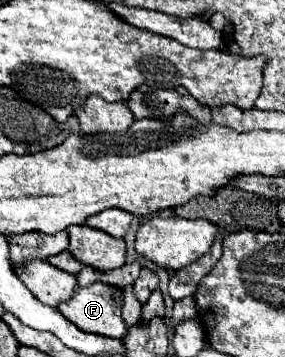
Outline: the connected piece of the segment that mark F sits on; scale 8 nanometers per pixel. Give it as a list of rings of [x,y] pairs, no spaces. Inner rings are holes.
[[[93,283],[89,287],[79,287],[73,301],[61,303],[59,311],[85,333],[123,339],[127,335],[127,325],[121,317],[121,309],[121,289],[107,283]]]

